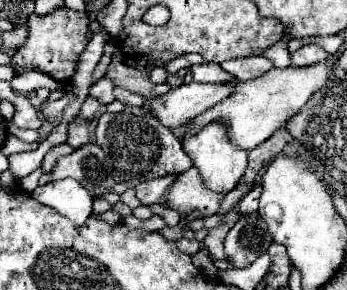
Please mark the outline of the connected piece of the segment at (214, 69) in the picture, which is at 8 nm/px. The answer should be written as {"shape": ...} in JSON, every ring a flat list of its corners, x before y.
{"shape":[[217,63,211,65,193,65,193,79,201,81,201,83,225,83,227,79,235,79,231,73,223,71]]}

